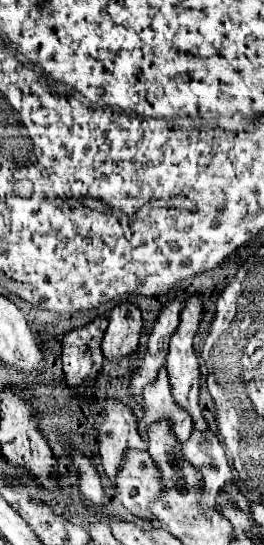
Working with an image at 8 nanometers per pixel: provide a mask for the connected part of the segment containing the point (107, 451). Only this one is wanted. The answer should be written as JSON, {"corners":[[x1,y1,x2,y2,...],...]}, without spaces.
{"corners":[[107,400,105,402,105,422,101,424,99,428,99,456,101,456,101,464,103,464,103,470,107,474,107,478,113,482,113,488,119,490,115,486,115,474,121,470,123,462,125,462,125,452,131,450,147,451,148,443,144,440,141,440,139,432,137,432,137,424,135,424,135,416,131,412,129,406,117,402,117,400]]}

